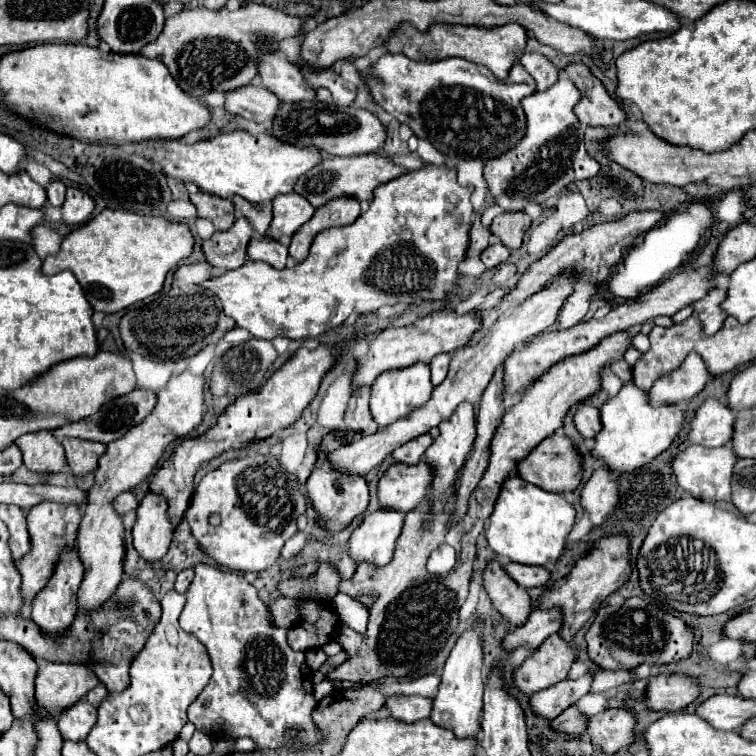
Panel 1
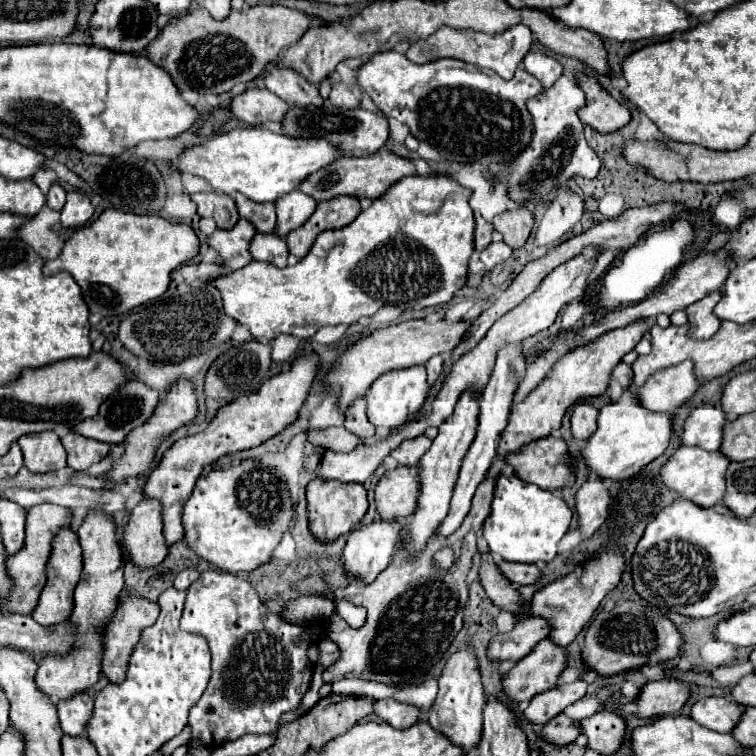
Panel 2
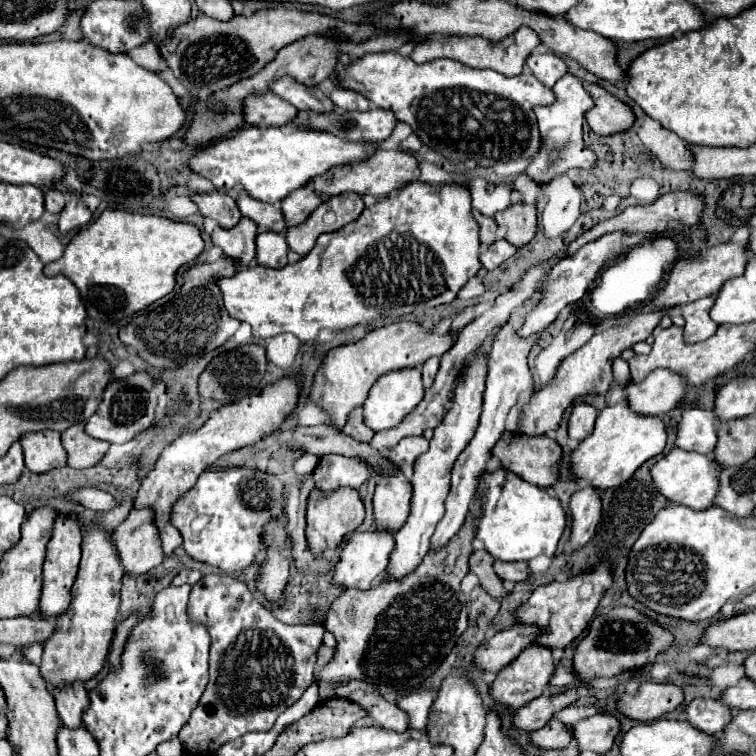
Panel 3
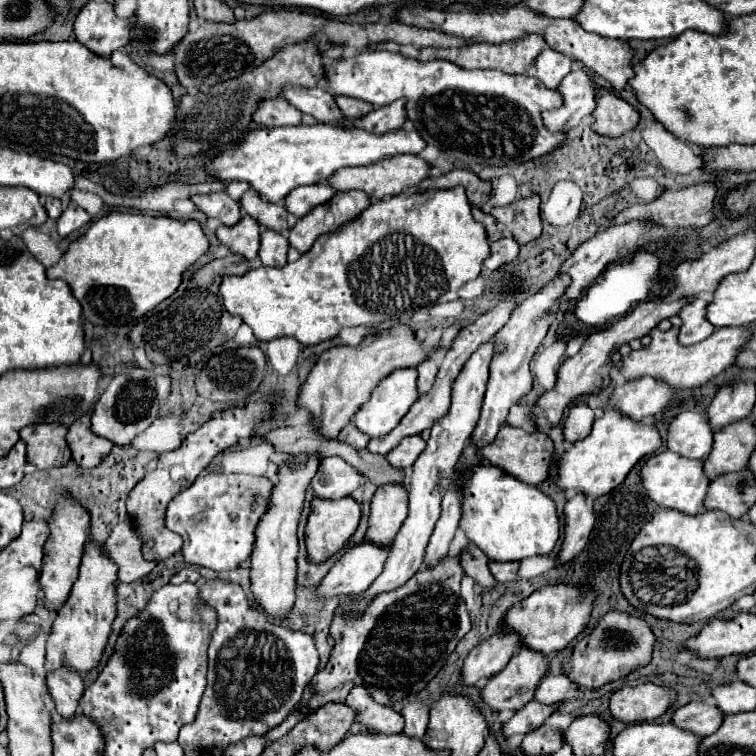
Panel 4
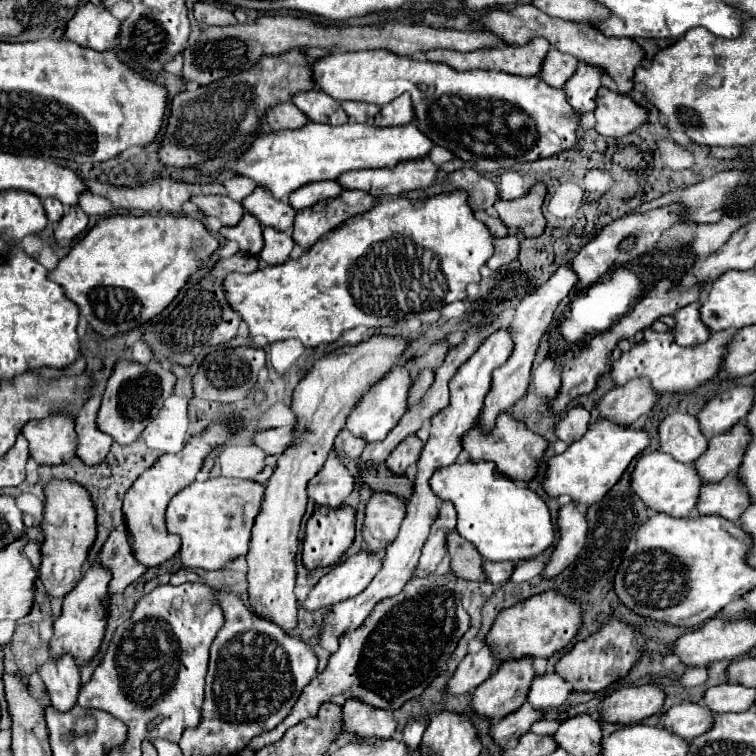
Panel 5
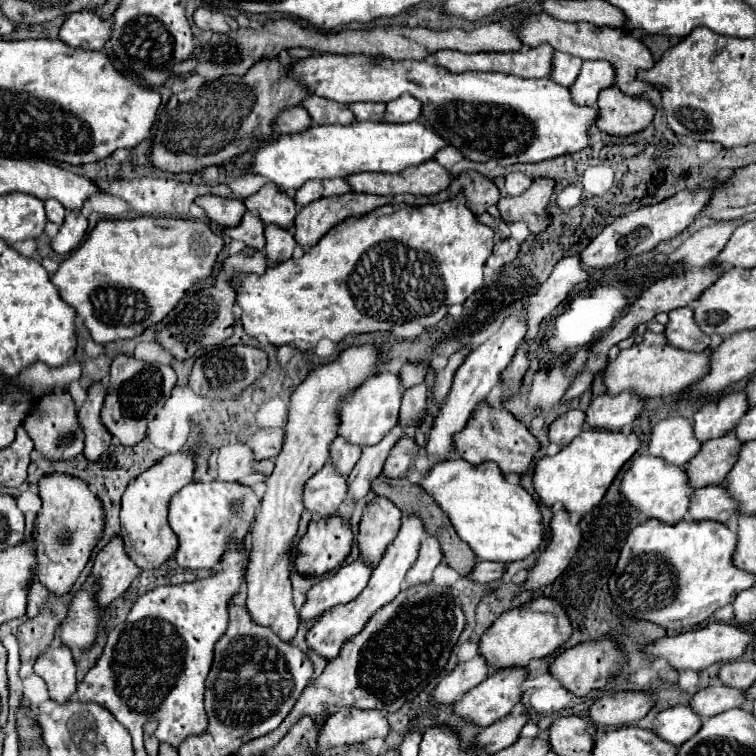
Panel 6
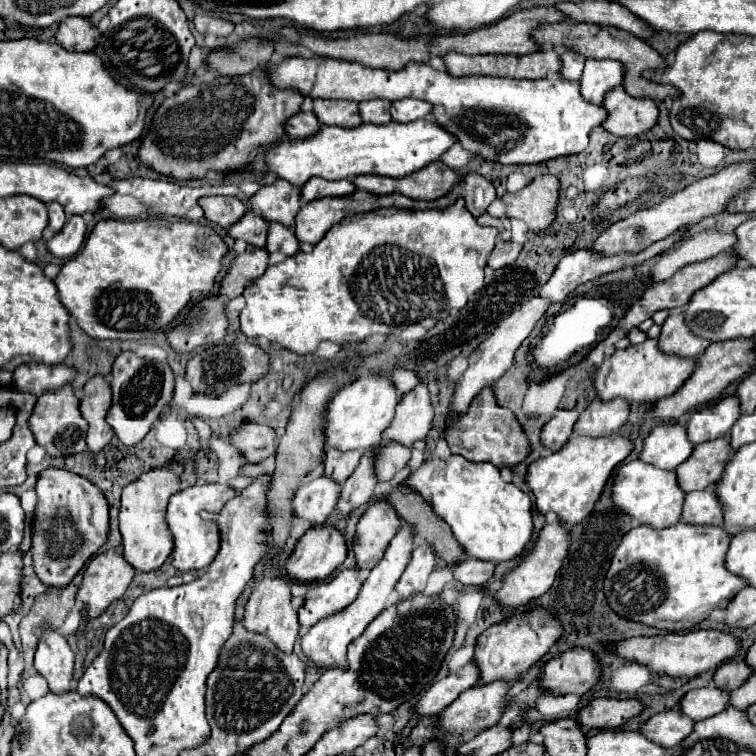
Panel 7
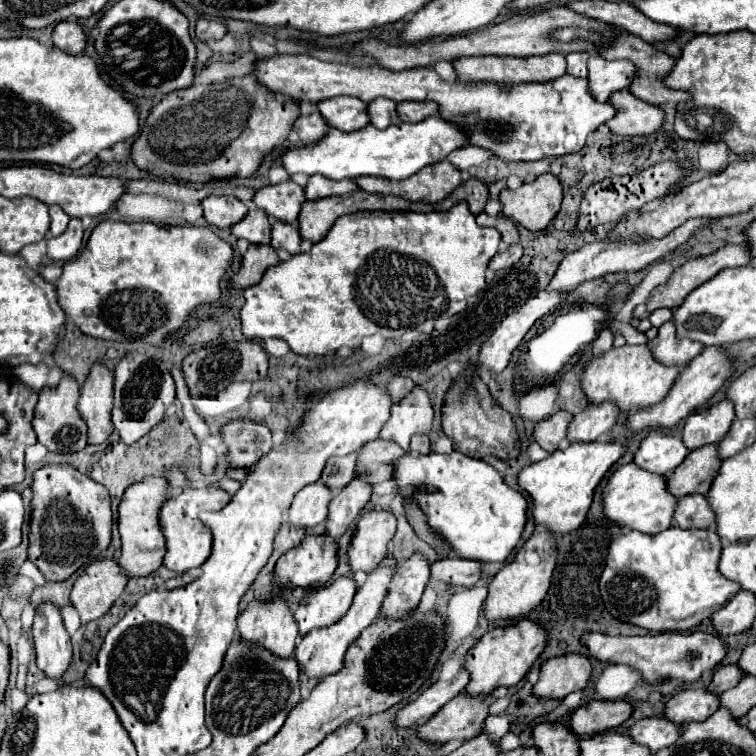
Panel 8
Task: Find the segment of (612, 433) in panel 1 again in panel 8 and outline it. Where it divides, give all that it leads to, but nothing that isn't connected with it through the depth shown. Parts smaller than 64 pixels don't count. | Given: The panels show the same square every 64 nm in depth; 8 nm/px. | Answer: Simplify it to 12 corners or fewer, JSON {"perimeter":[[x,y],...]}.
{"perimeter":[[572,442],[528,464],[518,482],[534,520],[576,530],[626,448]]}

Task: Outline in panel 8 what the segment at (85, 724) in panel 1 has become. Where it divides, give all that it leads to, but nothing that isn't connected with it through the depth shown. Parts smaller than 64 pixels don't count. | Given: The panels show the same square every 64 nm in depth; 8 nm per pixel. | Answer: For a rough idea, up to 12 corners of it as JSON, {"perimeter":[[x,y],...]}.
{"perimeter":[[54,604],[40,606],[32,634],[36,666],[62,684],[72,644]]}

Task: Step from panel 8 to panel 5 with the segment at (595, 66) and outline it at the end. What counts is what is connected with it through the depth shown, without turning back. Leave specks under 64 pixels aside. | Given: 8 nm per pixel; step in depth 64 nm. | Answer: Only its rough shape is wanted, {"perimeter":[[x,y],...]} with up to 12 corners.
{"perimeter":[[588,64],[564,84],[576,114],[594,110],[602,72]]}

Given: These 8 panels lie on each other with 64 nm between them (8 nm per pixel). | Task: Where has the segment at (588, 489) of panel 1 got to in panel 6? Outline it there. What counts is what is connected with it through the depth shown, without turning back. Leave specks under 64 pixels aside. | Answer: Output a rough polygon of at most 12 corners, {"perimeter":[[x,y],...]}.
{"perimeter":[[554,512],[552,540],[540,554],[526,590],[554,582],[580,548],[580,518]]}

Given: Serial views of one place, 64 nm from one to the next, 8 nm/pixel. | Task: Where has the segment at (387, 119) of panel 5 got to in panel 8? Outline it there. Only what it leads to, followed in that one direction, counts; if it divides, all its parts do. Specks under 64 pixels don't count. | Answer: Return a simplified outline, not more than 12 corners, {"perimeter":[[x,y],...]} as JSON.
{"perimeter":[[400,102],[402,122],[416,122],[438,114],[436,102]]}

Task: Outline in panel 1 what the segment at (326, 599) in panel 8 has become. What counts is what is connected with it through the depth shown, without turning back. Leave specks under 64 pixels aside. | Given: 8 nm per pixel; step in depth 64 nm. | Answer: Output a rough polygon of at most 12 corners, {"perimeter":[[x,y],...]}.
{"perimeter":[[398,510],[368,514],[350,536],[350,556],[388,564],[404,526]]}

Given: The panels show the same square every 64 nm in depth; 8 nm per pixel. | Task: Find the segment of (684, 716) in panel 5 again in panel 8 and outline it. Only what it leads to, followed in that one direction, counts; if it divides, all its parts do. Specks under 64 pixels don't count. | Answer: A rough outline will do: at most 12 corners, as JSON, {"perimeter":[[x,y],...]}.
{"perimeter":[[666,716],[638,720],[630,736],[652,752],[672,746],[682,724]]}

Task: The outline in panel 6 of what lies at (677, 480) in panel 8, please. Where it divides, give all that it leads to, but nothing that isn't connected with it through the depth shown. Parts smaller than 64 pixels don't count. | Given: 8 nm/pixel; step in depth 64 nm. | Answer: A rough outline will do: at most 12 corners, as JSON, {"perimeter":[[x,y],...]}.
{"perimeter":[[736,430],[702,444],[688,462],[692,488],[722,484],[738,462]]}

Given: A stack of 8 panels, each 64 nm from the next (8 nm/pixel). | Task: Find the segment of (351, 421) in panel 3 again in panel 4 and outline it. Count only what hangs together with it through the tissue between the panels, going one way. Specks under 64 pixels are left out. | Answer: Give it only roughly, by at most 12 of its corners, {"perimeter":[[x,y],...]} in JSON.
{"perimeter":[[352,422],[340,430],[338,438],[354,448],[366,448],[368,438]]}

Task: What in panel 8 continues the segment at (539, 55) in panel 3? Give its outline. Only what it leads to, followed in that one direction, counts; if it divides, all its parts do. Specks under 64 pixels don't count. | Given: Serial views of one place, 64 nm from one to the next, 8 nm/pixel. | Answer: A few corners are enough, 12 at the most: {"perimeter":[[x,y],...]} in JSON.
{"perimeter":[[588,52],[566,54],[566,74],[586,78]]}

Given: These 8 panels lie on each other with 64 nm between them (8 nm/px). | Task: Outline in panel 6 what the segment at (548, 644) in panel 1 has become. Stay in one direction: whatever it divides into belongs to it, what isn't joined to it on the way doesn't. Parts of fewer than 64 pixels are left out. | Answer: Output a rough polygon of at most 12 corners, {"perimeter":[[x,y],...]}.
{"perimeter":[[502,668],[454,710],[482,728],[522,698],[526,668]]}

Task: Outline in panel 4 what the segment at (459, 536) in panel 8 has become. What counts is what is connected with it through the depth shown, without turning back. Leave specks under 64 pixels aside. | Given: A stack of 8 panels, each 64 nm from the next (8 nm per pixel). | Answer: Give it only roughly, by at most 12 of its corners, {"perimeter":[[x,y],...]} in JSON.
{"perimeter":[[490,464],[460,528],[490,560],[550,554],[554,500]]}

